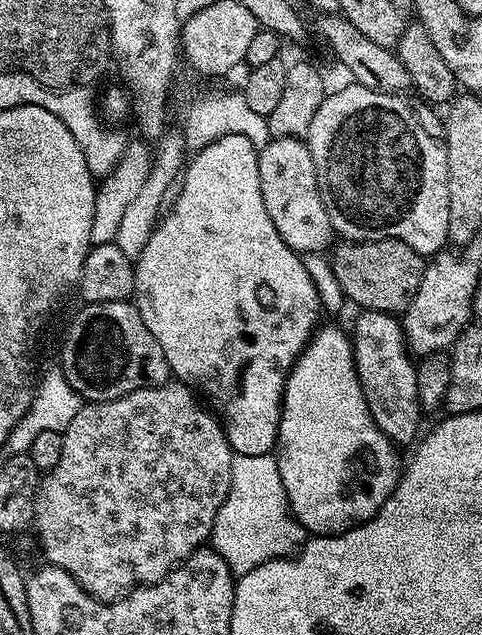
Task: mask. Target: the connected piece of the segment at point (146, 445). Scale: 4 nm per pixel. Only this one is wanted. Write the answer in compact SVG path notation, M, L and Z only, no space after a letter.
M168 381L160 387L142 387L125 397L117 397L108 403L84 402L79 408L77 417L69 421L69 425L62 432L61 461L53 465L51 471L46 472L39 480L39 487L35 490L35 522L34 530L39 530L39 547L48 564L60 567L69 573L85 589L87 595L105 603L128 595L136 587L147 587L151 583L161 581L179 564L211 538L213 521L217 521L217 513L229 493L231 484L231 461L233 452L227 435L223 431L222 422L214 419L201 404L195 400L196 392L186 383Z

